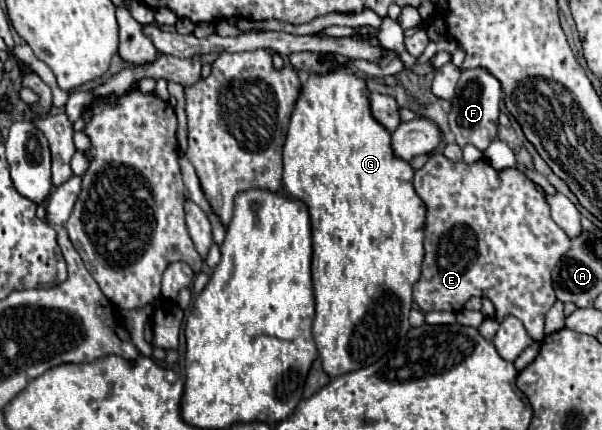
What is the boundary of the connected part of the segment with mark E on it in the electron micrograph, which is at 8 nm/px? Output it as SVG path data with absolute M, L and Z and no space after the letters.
M432 153L428 163L416 171L414 189L426 205L426 237L422 275L414 285L416 305L428 311L458 313L464 303L478 295L486 297L496 307L496 319L514 315L520 319L528 335L536 341L544 337L544 317L556 303L550 273L560 257L570 249L570 237L552 221L546 195L516 169L494 169L486 159L476 163L454 163L442 153Z

